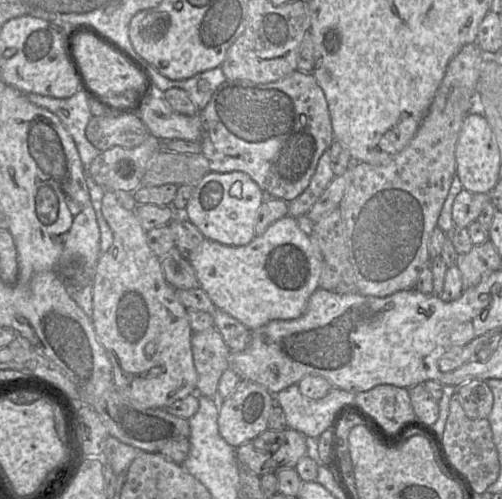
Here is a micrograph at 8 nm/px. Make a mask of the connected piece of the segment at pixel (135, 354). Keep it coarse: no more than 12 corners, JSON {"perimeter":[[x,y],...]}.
{"perimeter":[[134,211],[113,242],[91,319],[117,390],[164,409],[196,393],[187,308]]}

